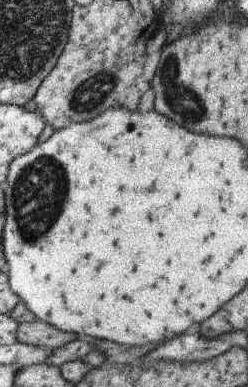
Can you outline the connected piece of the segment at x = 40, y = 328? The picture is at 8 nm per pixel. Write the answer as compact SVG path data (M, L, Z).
M40 319L20 323L17 326L16 341L37 347L48 347L54 351L59 346L69 343L76 338L72 333L59 331L55 326Z

